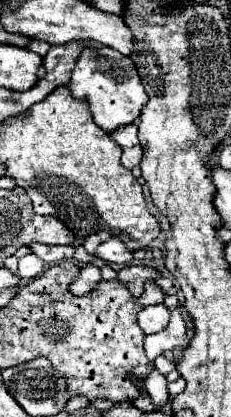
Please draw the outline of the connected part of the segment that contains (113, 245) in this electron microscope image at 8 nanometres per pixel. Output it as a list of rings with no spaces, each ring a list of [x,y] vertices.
[[[115,235],[95,251],[95,257],[115,265],[127,265],[133,261],[133,253],[127,249],[127,245],[121,239],[115,239]]]

